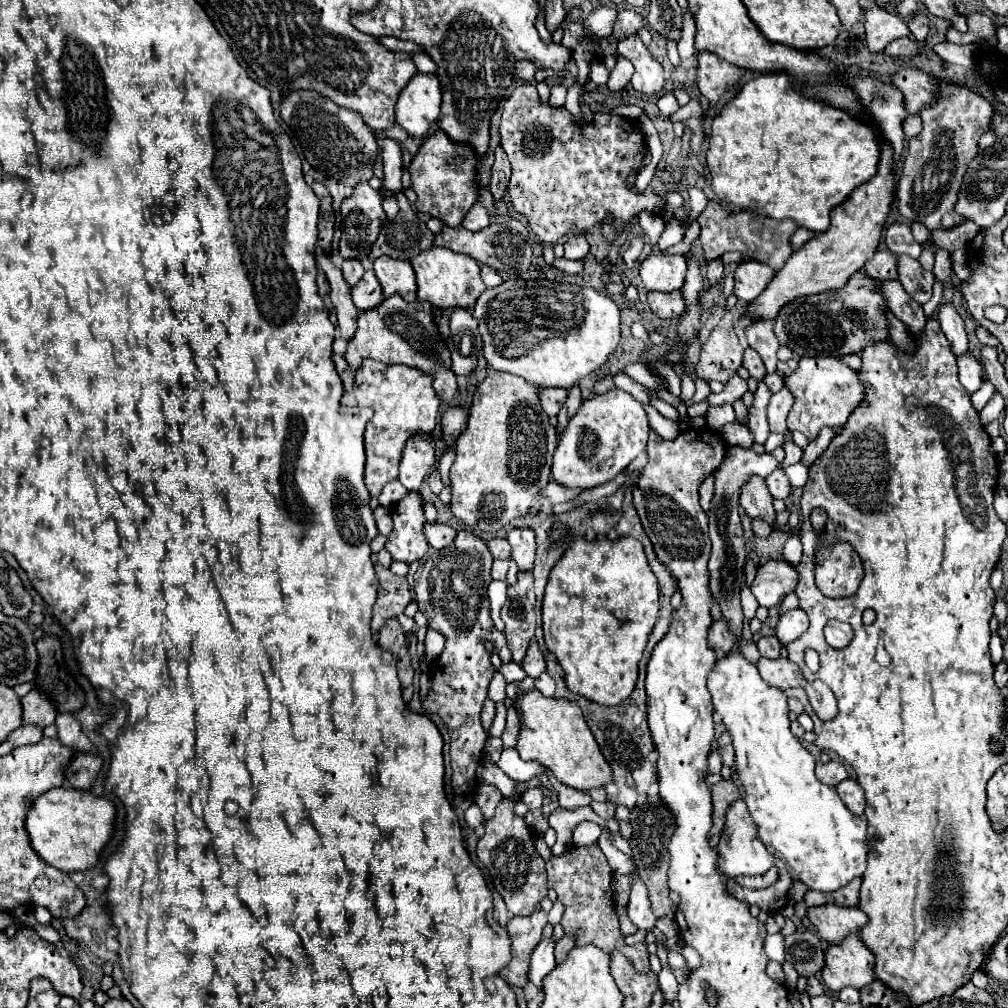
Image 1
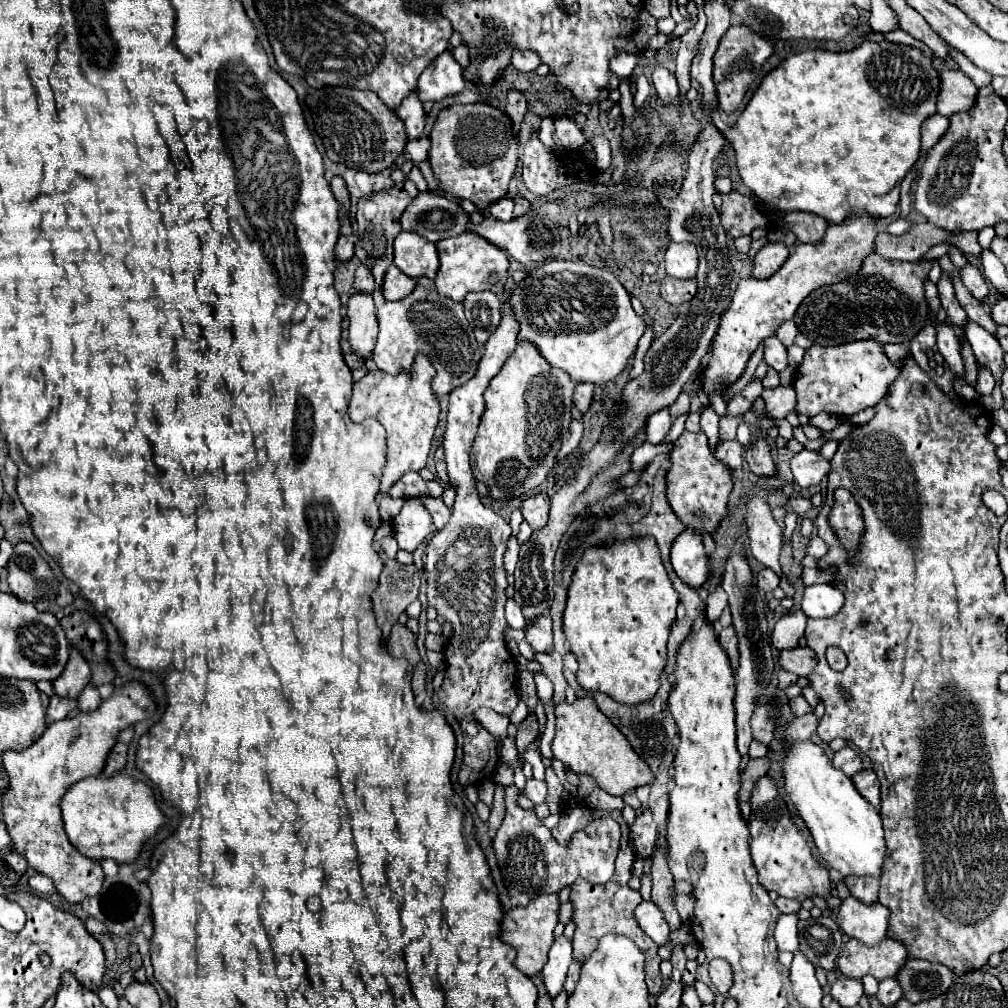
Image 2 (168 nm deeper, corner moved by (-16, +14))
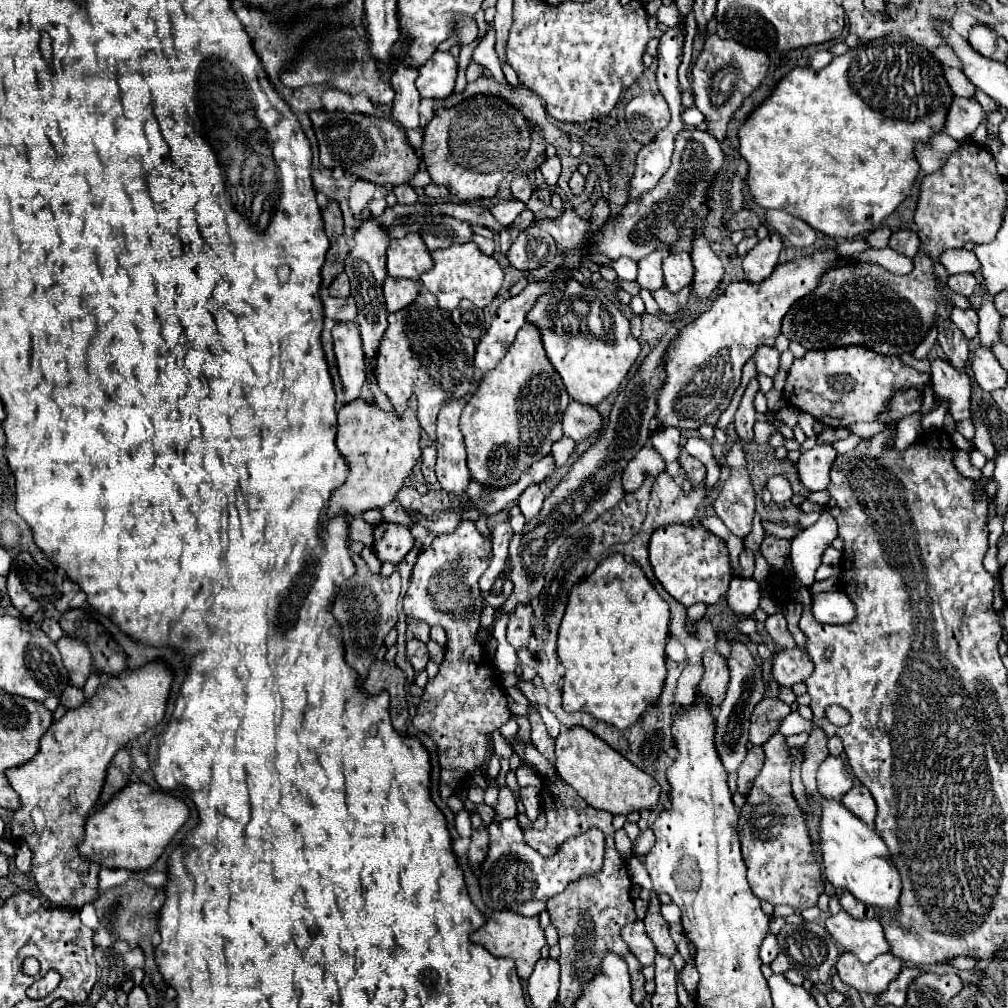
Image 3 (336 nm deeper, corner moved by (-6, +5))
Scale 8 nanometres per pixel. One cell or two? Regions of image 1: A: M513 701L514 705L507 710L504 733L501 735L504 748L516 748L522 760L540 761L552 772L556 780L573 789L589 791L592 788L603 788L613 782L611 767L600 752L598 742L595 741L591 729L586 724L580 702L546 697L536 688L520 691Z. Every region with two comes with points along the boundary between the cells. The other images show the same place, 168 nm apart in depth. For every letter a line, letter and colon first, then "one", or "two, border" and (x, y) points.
A: two, border (513, 705), (519, 716), (519, 728), (515, 747)

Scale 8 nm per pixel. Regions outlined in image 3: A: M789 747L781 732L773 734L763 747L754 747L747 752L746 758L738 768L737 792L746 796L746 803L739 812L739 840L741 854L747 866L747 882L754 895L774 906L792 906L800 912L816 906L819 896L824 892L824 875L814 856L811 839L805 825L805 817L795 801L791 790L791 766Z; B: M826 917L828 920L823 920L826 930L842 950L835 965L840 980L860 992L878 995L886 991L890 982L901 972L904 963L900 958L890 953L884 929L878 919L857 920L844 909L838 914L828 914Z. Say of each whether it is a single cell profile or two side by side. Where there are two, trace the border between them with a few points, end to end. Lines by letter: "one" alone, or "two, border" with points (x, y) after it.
A: two, border (763, 747), (764, 759), (762, 766), (753, 780), (748, 793), (745, 795)
B: two, border (842, 951), (851, 951), (863, 963), (869, 962), (877, 955), (889, 951)

